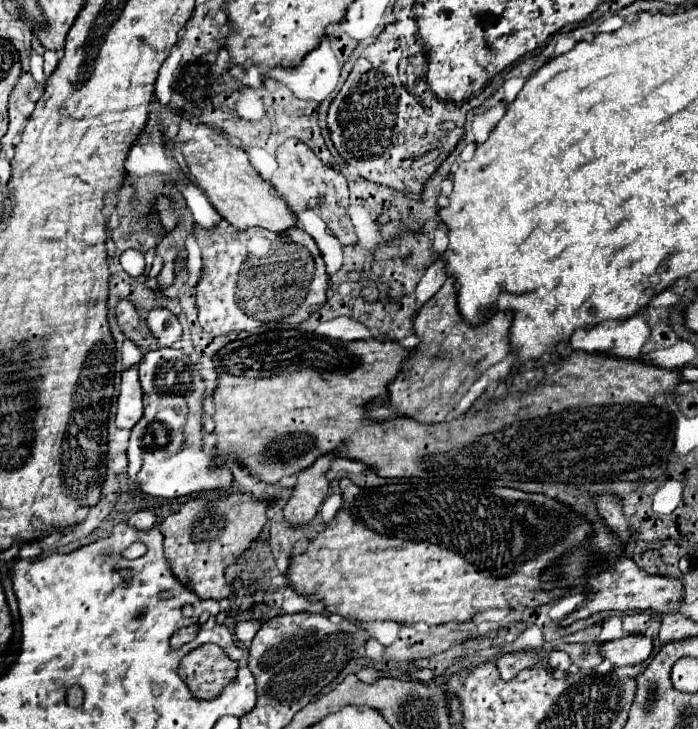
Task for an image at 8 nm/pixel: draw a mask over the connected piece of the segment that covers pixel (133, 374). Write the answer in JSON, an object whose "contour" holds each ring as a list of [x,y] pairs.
{"contour":[[[137,367],[125,369],[121,375],[121,391],[117,397],[115,425],[119,429],[131,429],[141,415],[143,415],[143,403],[141,403],[141,385],[137,377]]]}

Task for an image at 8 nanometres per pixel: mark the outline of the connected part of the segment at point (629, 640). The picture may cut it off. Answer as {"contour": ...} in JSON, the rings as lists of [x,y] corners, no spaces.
{"contour":[[[629,635],[617,641],[607,641],[599,647],[603,659],[609,659],[613,667],[627,667],[643,663],[653,649],[653,641],[643,635]]]}

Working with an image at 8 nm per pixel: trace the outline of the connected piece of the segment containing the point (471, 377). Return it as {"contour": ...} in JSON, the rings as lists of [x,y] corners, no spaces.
{"contour":[[[447,279],[445,285],[419,309],[413,321],[415,335],[421,343],[411,351],[403,361],[399,375],[389,383],[387,403],[373,405],[367,411],[367,417],[371,421],[409,417],[419,423],[443,423],[473,381],[509,355],[507,333],[511,319],[513,315],[505,311],[489,317],[489,321],[479,327],[469,327],[457,311],[453,279]]]}

